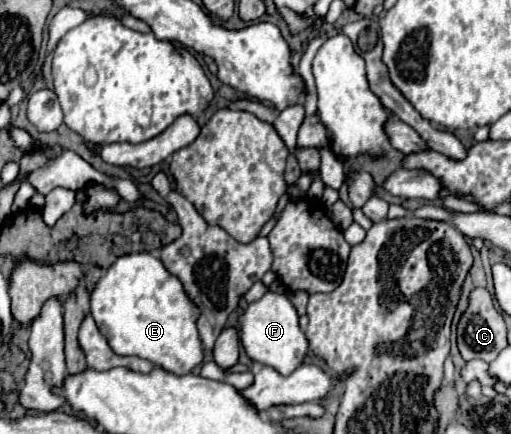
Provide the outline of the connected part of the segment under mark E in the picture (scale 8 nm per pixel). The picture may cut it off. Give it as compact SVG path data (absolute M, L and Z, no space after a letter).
M134 253L118 257L106 273L98 279L90 293L90 315L94 317L100 333L106 337L110 349L116 355L136 355L152 361L154 365L174 375L186 375L202 363L202 343L196 331L196 307L188 303L188 295L180 287L180 279L170 275L160 259L150 253Z

